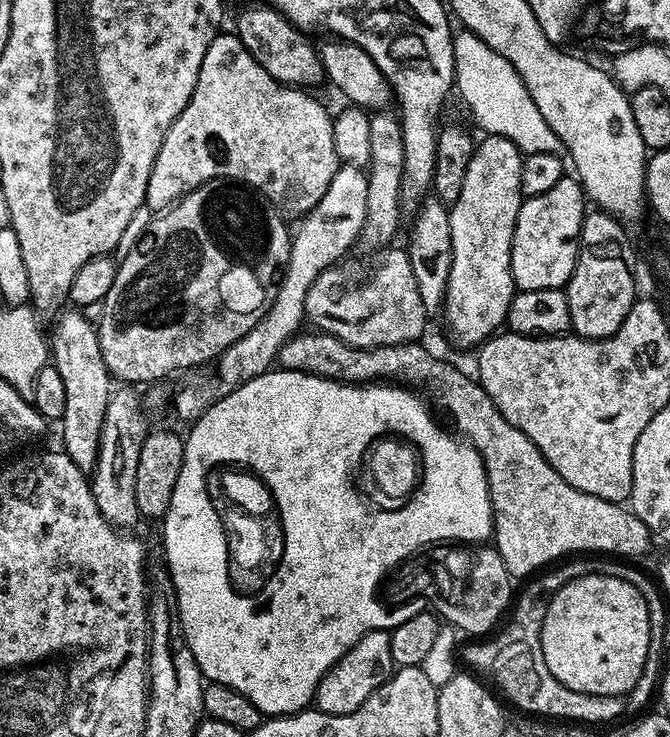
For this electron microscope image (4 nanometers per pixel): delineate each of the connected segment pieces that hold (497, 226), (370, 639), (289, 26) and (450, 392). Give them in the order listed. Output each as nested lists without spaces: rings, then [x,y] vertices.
[[[485,135],[484,141],[472,149],[470,166],[466,166],[466,178],[462,182],[462,194],[458,202],[450,205],[450,242],[452,243],[452,261],[448,289],[444,295],[442,313],[448,323],[448,332],[452,340],[462,347],[479,346],[493,334],[501,331],[508,319],[508,307],[518,289],[512,280],[512,239],[514,226],[518,222],[518,210],[525,199],[522,194],[522,162],[524,156],[505,136]]]
[[[367,632],[350,651],[342,654],[338,663],[322,678],[322,682],[318,682],[314,697],[315,711],[341,716],[358,710],[358,706],[362,706],[370,694],[377,692],[387,682],[393,671],[389,633]]]
[[[267,3],[257,8],[248,8],[236,20],[235,35],[240,37],[242,46],[254,54],[254,58],[280,84],[312,90],[315,84],[324,84],[326,77],[320,61],[317,45],[311,44],[309,37],[287,19],[277,8]]]
[[[304,330],[285,342],[280,350],[278,364],[285,372],[305,372],[311,376],[325,376],[327,380],[340,380],[344,384],[388,381],[399,382],[401,385],[411,386],[416,390],[436,388],[439,384],[444,384],[440,388],[441,410],[452,419],[451,427],[478,450],[484,463],[492,503],[494,547],[496,553],[502,558],[509,576],[531,577],[537,570],[547,569],[553,562],[571,557],[573,554],[625,552],[628,556],[640,556],[647,550],[650,533],[648,527],[635,514],[615,500],[598,498],[594,494],[586,494],[570,486],[570,482],[563,480],[550,466],[550,462],[546,462],[538,446],[534,446],[534,442],[530,442],[530,438],[526,438],[522,430],[510,426],[510,422],[502,418],[490,394],[486,394],[486,390],[480,385],[479,379],[472,377],[471,380],[466,373],[459,372],[454,365],[443,364],[438,357],[431,356],[422,345],[423,343],[413,342],[381,348],[355,348],[349,344],[343,344],[332,332]]]

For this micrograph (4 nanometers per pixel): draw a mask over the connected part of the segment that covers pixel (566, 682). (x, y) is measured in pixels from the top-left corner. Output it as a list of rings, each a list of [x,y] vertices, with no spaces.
[[[595,572],[566,582],[562,590],[553,594],[546,610],[546,618],[542,618],[542,658],[550,674],[554,674],[562,686],[575,692],[627,697],[638,678],[642,678],[649,650],[648,603],[638,590],[634,590],[634,586],[630,586],[630,582],[622,582],[622,578],[610,578],[606,574]]]

